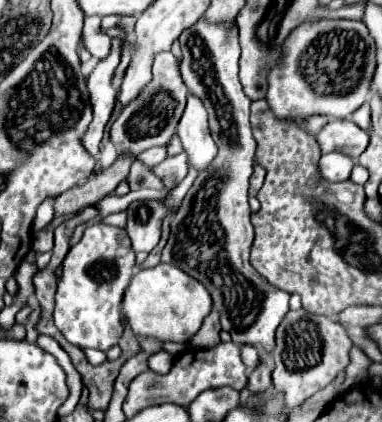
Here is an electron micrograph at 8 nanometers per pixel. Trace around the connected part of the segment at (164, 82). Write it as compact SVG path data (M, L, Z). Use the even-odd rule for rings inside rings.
M170 51L161 52L153 58L152 75L151 84L147 84L147 88L141 92L141 96L137 96L137 100L133 100L133 104L123 108L123 112L111 126L111 142L115 144L117 154L137 156L139 152L151 146L169 146L171 138L177 134L177 124L185 110L183 96L187 100L189 94L187 94L187 86L183 84L183 80L179 80L181 84L177 84L177 78L181 78L179 66Z

